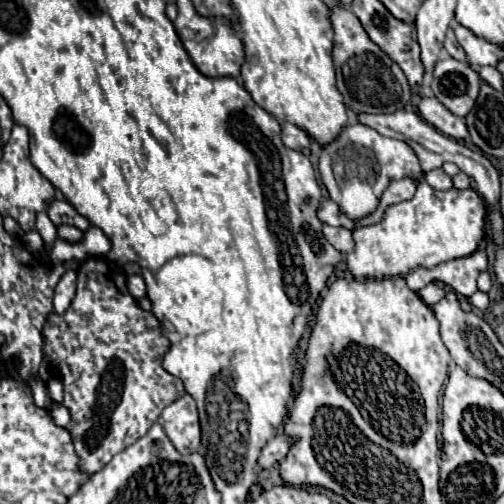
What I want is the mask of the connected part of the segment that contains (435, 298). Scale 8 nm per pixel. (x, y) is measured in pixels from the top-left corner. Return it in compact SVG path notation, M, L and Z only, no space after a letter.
M431 283L431 285L427 285L425 289L421 289L421 291L419 291L419 295L421 295L421 299L423 299L427 305L435 305L435 303L439 303L439 299L443 299L445 291Z

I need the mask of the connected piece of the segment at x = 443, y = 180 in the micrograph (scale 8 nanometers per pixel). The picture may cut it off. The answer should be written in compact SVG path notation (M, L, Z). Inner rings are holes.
M435 169L435 171L425 173L425 181L427 181L431 187L441 189L441 191L445 191L445 189L451 189L451 187L453 187L451 177L449 177L443 169Z

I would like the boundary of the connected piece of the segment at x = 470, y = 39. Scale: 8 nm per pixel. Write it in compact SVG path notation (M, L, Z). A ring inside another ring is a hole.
M453 23L453 29L455 29L455 37L457 37L459 45L465 49L465 55L467 55L467 61L469 61L471 67L497 65L497 61L503 57L503 51L497 45L493 45L493 43L489 43L485 39L475 37L463 25Z

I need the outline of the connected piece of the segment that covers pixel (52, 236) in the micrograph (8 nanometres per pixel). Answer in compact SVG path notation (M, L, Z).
M41 211L41 213L37 215L35 231L43 237L43 241L45 241L45 245L47 245L47 247L57 239L57 227L51 223L51 219L49 219L47 211Z

